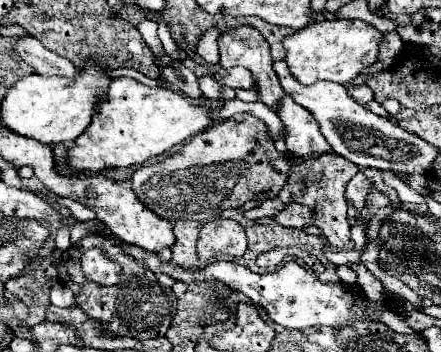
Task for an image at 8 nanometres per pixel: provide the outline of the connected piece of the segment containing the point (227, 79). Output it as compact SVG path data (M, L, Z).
M229 68L229 70L219 70L219 82L231 88L245 88L245 90L255 90L255 76L247 68Z

